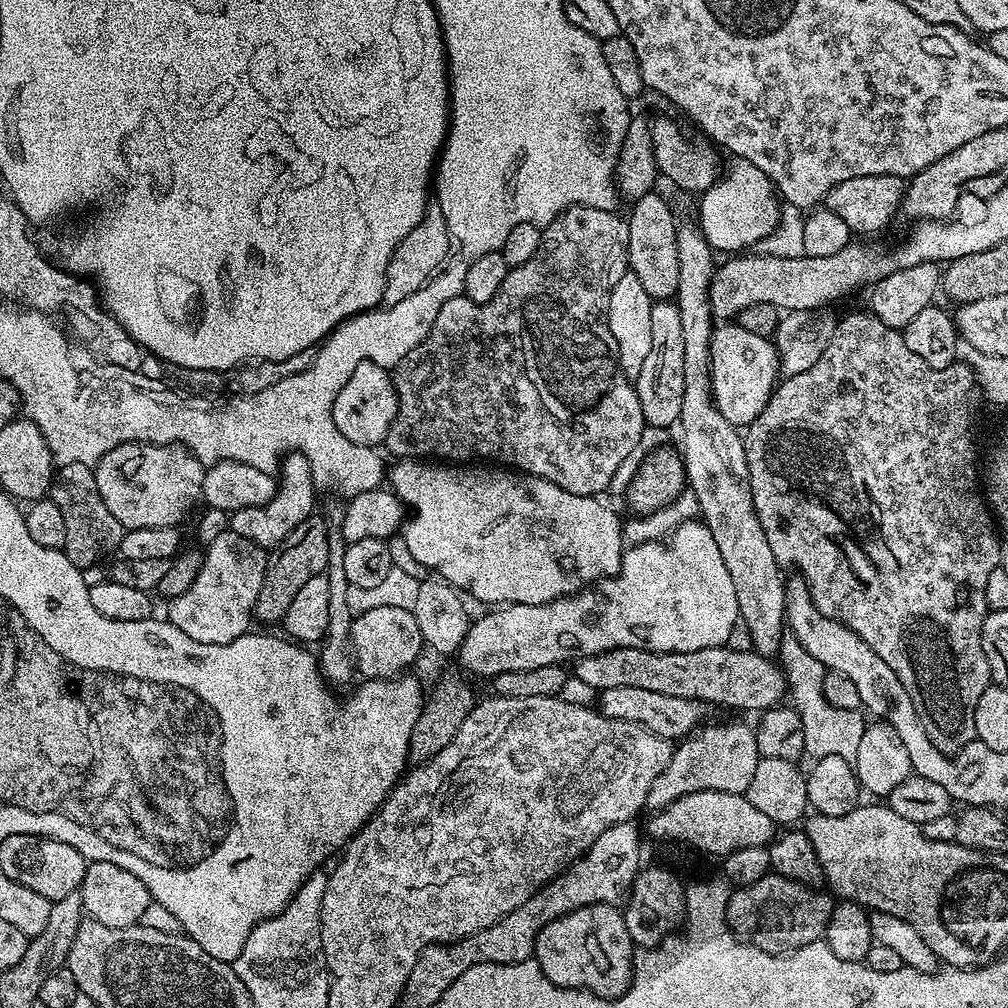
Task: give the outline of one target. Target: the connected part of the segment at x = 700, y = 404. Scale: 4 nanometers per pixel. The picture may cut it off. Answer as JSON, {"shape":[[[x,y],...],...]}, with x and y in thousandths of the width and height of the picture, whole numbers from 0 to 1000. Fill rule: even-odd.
{"shape":[[[688,217],[672,219],[670,236],[673,245],[673,288],[669,296],[676,313],[681,362],[681,387],[677,391],[673,418],[673,447],[679,454],[681,480],[690,492],[696,519],[702,523],[704,530],[708,530],[708,538],[712,538],[712,546],[716,549],[716,558],[720,558],[720,565],[724,565],[724,574],[728,576],[728,585],[732,589],[734,615],[747,631],[747,644],[755,651],[766,653],[773,648],[780,630],[780,571],[768,554],[768,546],[764,546],[764,538],[760,538],[756,518],[752,518],[752,510],[748,506],[735,426],[720,419],[706,397],[703,343],[708,314],[703,286],[710,267],[710,252]]]}

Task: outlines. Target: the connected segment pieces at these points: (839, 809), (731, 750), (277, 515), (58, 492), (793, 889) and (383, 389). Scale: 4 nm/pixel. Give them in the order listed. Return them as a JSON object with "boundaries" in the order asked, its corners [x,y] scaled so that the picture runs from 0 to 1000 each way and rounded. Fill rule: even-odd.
{"boundaries":[[[[870,714],[858,721],[855,735],[851,738],[851,748],[845,758],[833,750],[818,750],[815,758],[817,758],[815,806],[818,810],[834,810],[850,802],[854,793],[852,776],[859,785],[869,789],[866,791],[879,792],[892,777],[897,776],[906,767],[899,740],[892,734],[887,722],[877,715]],[[845,761],[849,762],[849,766]],[[849,770],[852,776],[849,775]]],[[[730,714],[724,715],[723,718],[704,717],[690,722],[686,729],[682,729],[668,741],[661,764],[657,764],[653,772],[649,772],[639,793],[644,803],[654,804],[665,800],[665,796],[681,788],[700,784],[720,788],[741,787],[744,776],[748,773],[748,764],[755,752],[747,719],[733,718]]],[[[288,448],[281,453],[280,459],[276,465],[276,479],[272,494],[255,504],[241,504],[235,508],[229,509],[228,527],[252,538],[257,544],[269,546],[275,544],[304,513],[311,511],[313,500],[314,485],[310,478],[310,467],[308,458],[299,448]]],[[[81,458],[59,461],[52,477],[50,495],[56,499],[58,506],[62,506],[62,514],[65,517],[65,538],[62,546],[76,563],[82,565],[91,561],[98,561],[106,548],[114,549],[118,545],[125,525],[117,518],[117,514],[113,514],[113,510],[109,510],[109,506],[105,506],[105,498],[101,498],[101,490],[97,490],[97,478],[92,461]]],[[[773,867],[758,869],[739,881],[727,880],[720,899],[722,918],[733,933],[767,946],[784,946],[796,938],[811,936],[817,928],[827,893],[820,884],[813,883]]],[[[372,356],[361,357],[351,363],[351,371],[335,387],[335,395],[329,400],[329,414],[331,423],[339,427],[339,435],[347,435],[357,444],[367,444],[380,441],[383,431],[393,414],[395,395],[393,383],[386,366],[375,363]]]]}

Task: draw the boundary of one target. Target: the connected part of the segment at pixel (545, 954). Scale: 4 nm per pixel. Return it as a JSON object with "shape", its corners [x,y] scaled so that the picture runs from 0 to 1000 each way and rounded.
{"shape":[[[590,897],[577,899],[577,903],[569,903],[538,919],[532,932],[530,951],[533,958],[539,960],[540,968],[547,976],[555,976],[558,980],[578,980],[579,983],[587,984],[597,991],[612,992],[627,975],[628,947],[629,938],[621,923],[618,904],[605,897]]]}

